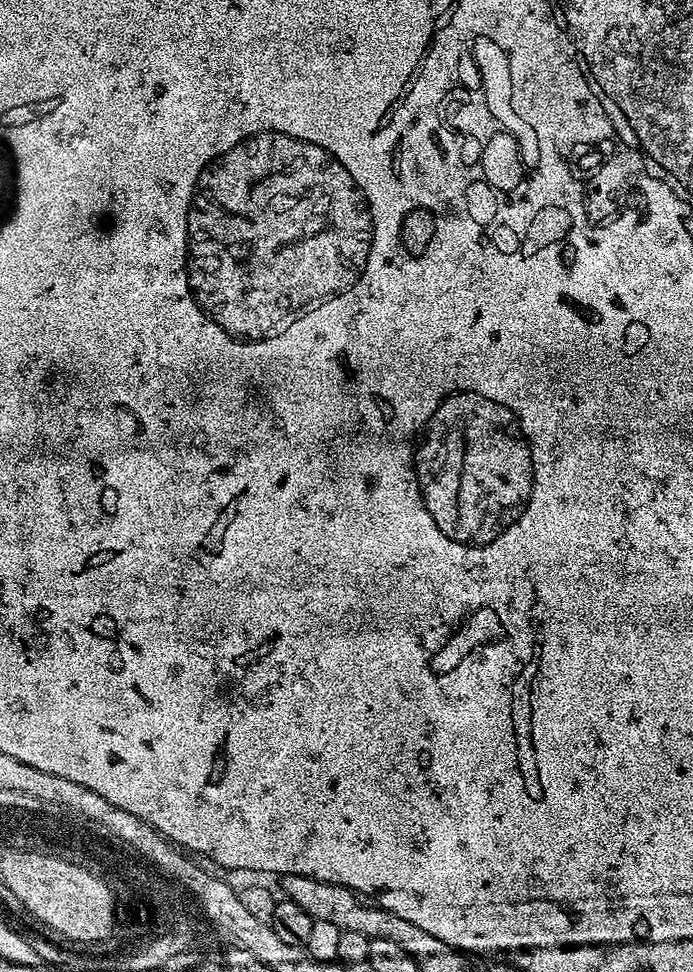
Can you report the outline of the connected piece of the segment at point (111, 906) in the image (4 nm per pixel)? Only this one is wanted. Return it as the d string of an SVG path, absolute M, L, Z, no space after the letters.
M8 856L4 863L8 880L7 891L36 920L48 928L61 932L68 940L91 942L96 936L108 930L111 913L118 906L118 900L110 900L108 892L92 876L68 867L58 860L44 859L43 856Z

